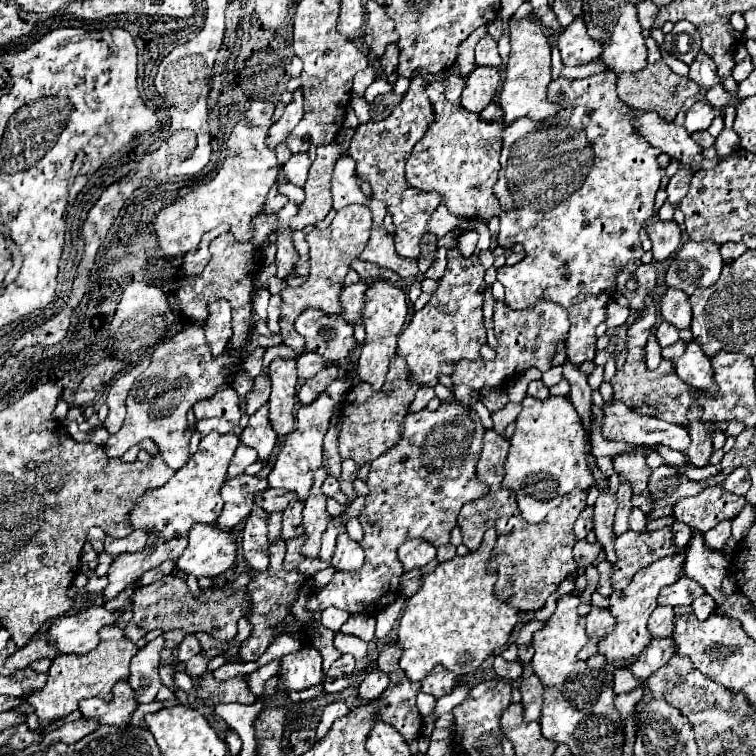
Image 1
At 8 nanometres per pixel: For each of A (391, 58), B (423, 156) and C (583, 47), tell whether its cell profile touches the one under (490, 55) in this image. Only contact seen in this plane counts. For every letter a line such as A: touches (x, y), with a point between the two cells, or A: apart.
A: apart
B: apart
C: apart

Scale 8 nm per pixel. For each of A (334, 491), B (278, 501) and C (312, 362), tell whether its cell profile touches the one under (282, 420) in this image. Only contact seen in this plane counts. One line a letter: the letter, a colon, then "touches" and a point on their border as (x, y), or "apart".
A: apart
B: apart
C: touches (296, 370)

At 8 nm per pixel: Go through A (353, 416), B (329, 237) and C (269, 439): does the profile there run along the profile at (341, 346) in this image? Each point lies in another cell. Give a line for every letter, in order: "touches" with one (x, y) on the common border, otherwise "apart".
A: apart
B: touches (302, 312)
C: apart

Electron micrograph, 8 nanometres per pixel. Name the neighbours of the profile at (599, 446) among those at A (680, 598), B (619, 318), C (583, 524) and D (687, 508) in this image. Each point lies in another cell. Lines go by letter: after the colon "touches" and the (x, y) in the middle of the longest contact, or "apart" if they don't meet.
A: apart
B: apart
C: apart
D: apart

